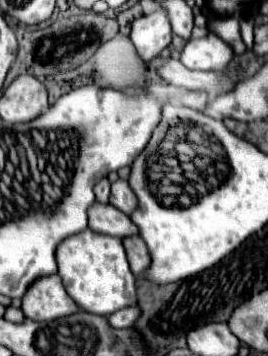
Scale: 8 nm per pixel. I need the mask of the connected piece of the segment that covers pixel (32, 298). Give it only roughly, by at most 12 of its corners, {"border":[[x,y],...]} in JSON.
{"border":[[42,278],[22,298],[34,322],[78,314],[62,278]]}

